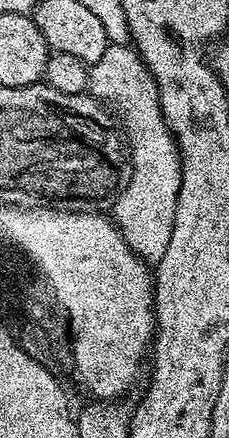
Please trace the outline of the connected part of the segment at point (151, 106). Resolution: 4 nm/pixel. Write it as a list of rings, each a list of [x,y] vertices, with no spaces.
[[[111,43],[91,67],[89,82],[91,97],[107,102],[116,114],[118,112],[130,147],[131,176],[112,204],[115,225],[139,258],[156,264],[163,258],[171,240],[176,200],[182,183],[182,163],[178,146],[163,118],[155,78],[133,47]]]

